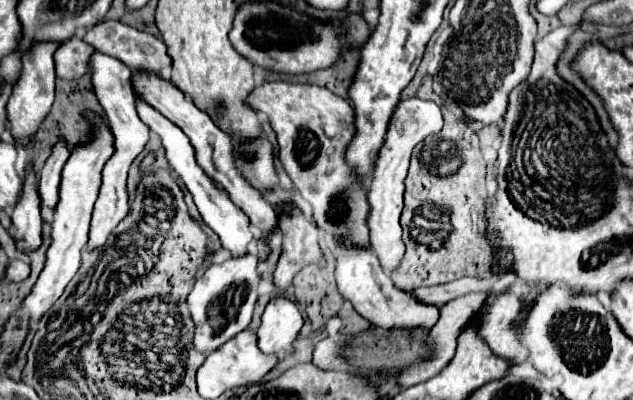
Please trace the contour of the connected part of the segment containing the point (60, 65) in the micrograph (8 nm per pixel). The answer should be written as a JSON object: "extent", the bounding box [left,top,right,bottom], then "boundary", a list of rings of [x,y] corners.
{"extent":[55,37,95,79],"boundary":[[[79,37],[65,41],[55,53],[55,71],[59,79],[77,79],[87,73],[89,55],[95,49]]]}

